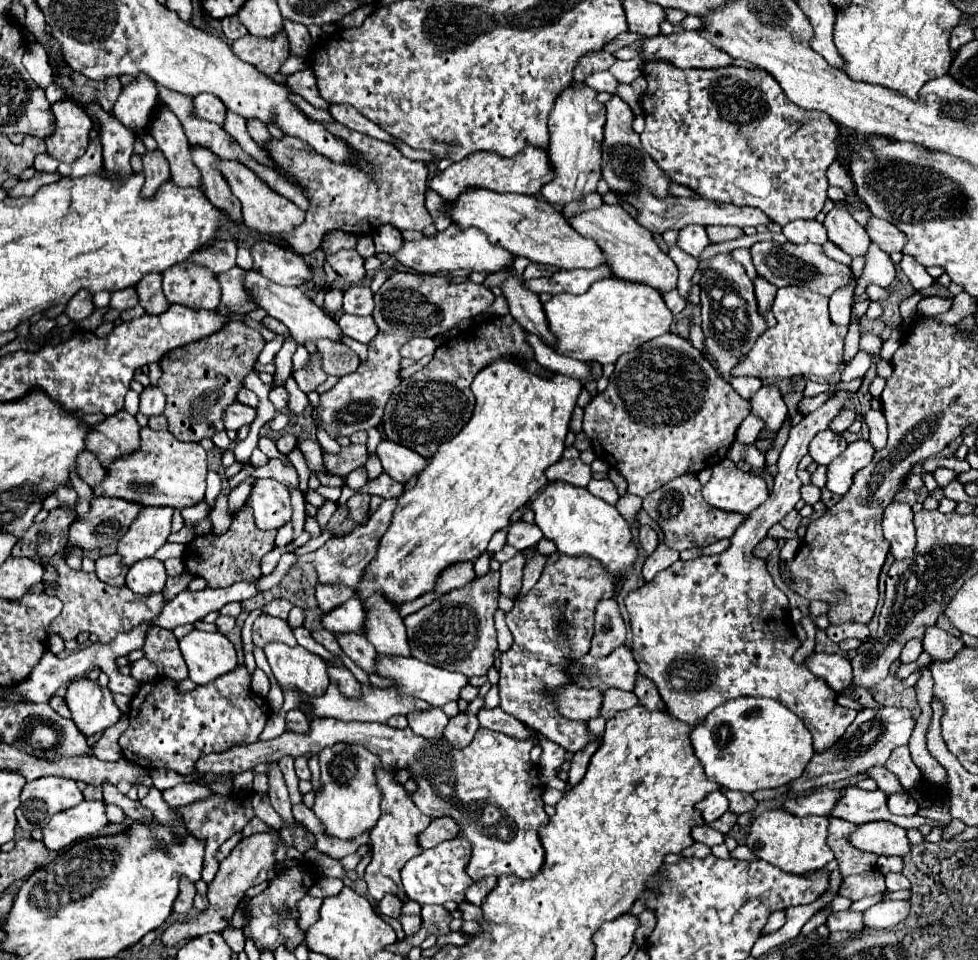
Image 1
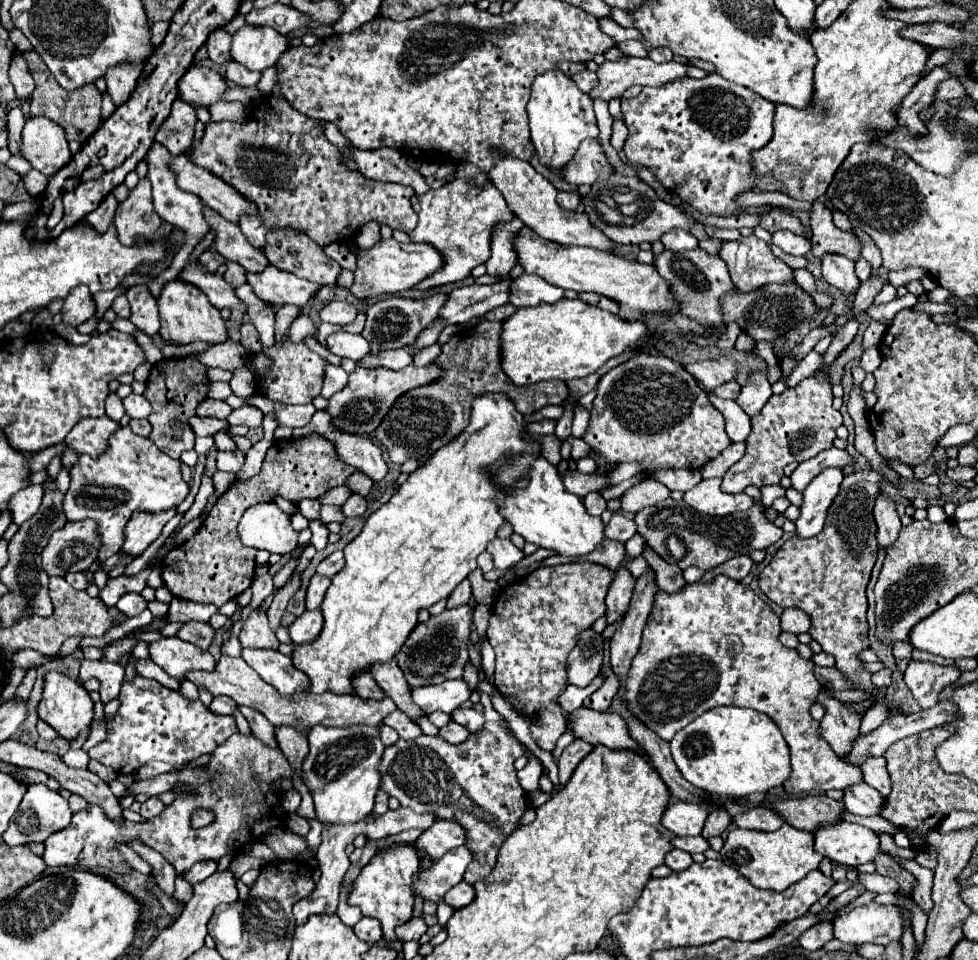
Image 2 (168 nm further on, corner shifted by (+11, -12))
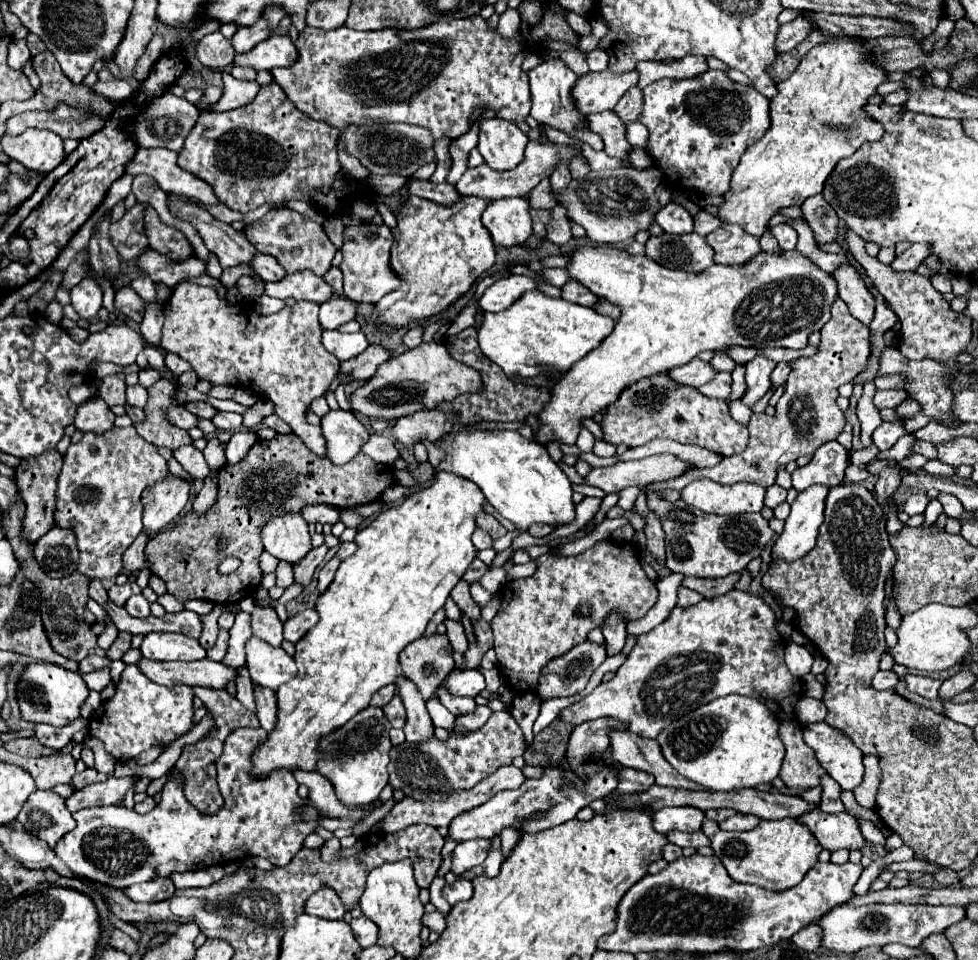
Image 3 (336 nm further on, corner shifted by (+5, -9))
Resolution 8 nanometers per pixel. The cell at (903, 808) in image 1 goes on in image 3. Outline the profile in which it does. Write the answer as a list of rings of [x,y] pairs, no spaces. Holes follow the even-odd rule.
[[[823,722],[805,726],[803,736],[815,750],[821,766],[843,790],[855,790],[861,784],[865,774],[863,752],[849,740],[849,736],[843,736],[839,728]]]

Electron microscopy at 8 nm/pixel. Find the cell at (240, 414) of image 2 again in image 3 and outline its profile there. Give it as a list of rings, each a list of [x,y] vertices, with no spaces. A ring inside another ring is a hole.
[[[219,412],[217,416],[213,416],[213,422],[219,430],[239,430],[241,420],[243,416],[237,412]]]

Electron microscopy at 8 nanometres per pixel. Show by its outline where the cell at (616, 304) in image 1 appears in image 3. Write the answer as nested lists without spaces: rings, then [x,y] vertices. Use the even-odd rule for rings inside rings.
[[[533,290],[525,292],[525,296],[521,296],[509,310],[485,314],[477,340],[483,354],[499,364],[509,378],[525,380],[543,372],[565,374],[577,360],[601,346],[613,328],[615,320],[597,314],[593,308],[563,298],[549,298],[543,292]]]

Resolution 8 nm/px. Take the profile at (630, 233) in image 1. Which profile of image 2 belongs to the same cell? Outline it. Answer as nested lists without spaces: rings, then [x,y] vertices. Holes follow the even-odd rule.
[[[503,153],[501,159],[489,169],[489,179],[501,191],[503,199],[507,201],[515,217],[519,217],[525,223],[525,227],[535,231],[539,237],[555,241],[559,245],[583,245],[583,247],[595,247],[603,251],[607,251],[613,245],[597,227],[591,227],[587,215],[565,211],[559,207],[555,201],[555,187],[543,175],[539,175],[529,165],[529,161]]]

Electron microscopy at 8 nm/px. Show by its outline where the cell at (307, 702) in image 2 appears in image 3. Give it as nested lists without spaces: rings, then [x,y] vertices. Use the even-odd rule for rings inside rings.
[[[141,660],[139,668],[153,682],[163,686],[201,686],[211,690],[225,690],[229,682],[237,682],[239,670],[215,660],[197,660],[197,662],[157,662]]]

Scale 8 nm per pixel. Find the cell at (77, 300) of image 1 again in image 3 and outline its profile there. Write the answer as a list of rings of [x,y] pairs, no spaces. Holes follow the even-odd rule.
[[[83,278],[71,290],[71,306],[83,320],[91,320],[97,316],[99,308],[103,306],[103,292],[95,280]]]

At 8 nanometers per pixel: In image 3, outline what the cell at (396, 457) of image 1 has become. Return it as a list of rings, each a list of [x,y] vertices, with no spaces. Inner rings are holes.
[[[347,410],[327,412],[321,418],[321,430],[327,442],[327,458],[333,464],[347,464],[353,460],[371,436],[357,416]]]

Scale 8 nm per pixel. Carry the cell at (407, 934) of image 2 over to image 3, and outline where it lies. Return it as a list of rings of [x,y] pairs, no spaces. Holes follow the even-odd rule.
[[[435,910],[435,912],[431,912],[431,914],[425,914],[423,916],[423,926],[427,926],[429,930],[433,930],[433,932],[443,932],[445,930],[445,918]]]

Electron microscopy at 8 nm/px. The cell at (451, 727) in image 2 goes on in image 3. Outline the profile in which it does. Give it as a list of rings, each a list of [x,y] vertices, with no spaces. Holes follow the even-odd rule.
[[[477,706],[475,712],[465,714],[465,716],[457,716],[457,718],[455,718],[455,726],[457,726],[457,728],[469,728],[469,732],[473,732],[473,730],[479,730],[479,728],[487,722],[487,718],[489,718],[491,714],[493,714],[493,712],[489,710],[489,706]]]

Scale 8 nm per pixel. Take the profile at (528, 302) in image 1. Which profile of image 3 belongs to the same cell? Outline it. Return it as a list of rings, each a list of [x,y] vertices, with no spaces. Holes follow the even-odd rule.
[[[525,198],[493,200],[483,212],[483,224],[489,230],[495,248],[513,248],[525,244],[531,236],[531,218]]]

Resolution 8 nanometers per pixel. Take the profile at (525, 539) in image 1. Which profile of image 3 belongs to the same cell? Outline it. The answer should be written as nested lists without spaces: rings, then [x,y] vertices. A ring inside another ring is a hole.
[[[477,528],[477,530],[475,530],[475,534],[473,534],[473,544],[475,544],[475,548],[477,548],[477,550],[493,548],[493,538],[491,538],[485,530]]]

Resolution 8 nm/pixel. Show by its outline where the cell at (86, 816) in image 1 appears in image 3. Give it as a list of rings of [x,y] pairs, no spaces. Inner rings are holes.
[[[237,728],[227,736],[223,754],[215,762],[217,784],[225,800],[221,812],[213,816],[197,812],[181,792],[181,776],[171,774],[161,802],[149,814],[137,814],[125,806],[77,810],[73,814],[77,826],[57,842],[55,854],[71,872],[119,890],[155,876],[229,864],[245,856],[261,856],[275,866],[289,864],[303,848],[305,836],[317,828],[319,810],[313,808],[311,800],[299,798],[299,784],[289,770],[261,778],[251,774],[253,752],[265,740],[263,728]]]

